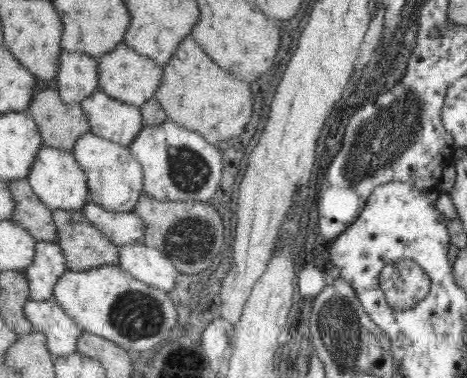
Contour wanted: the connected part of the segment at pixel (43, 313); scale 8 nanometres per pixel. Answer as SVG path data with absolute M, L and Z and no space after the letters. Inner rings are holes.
M54 298L30 299L22 311L23 319L30 321L32 328L46 337L46 347L53 357L66 356L77 351L76 343L84 332L57 305Z

